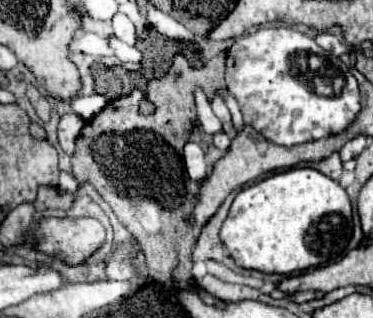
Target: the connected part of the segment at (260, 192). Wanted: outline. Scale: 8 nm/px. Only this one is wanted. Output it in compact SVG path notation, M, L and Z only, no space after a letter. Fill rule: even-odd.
M312 167L268 175L242 189L220 229L220 239L238 267L292 273L338 261L352 237L352 207L346 189Z

